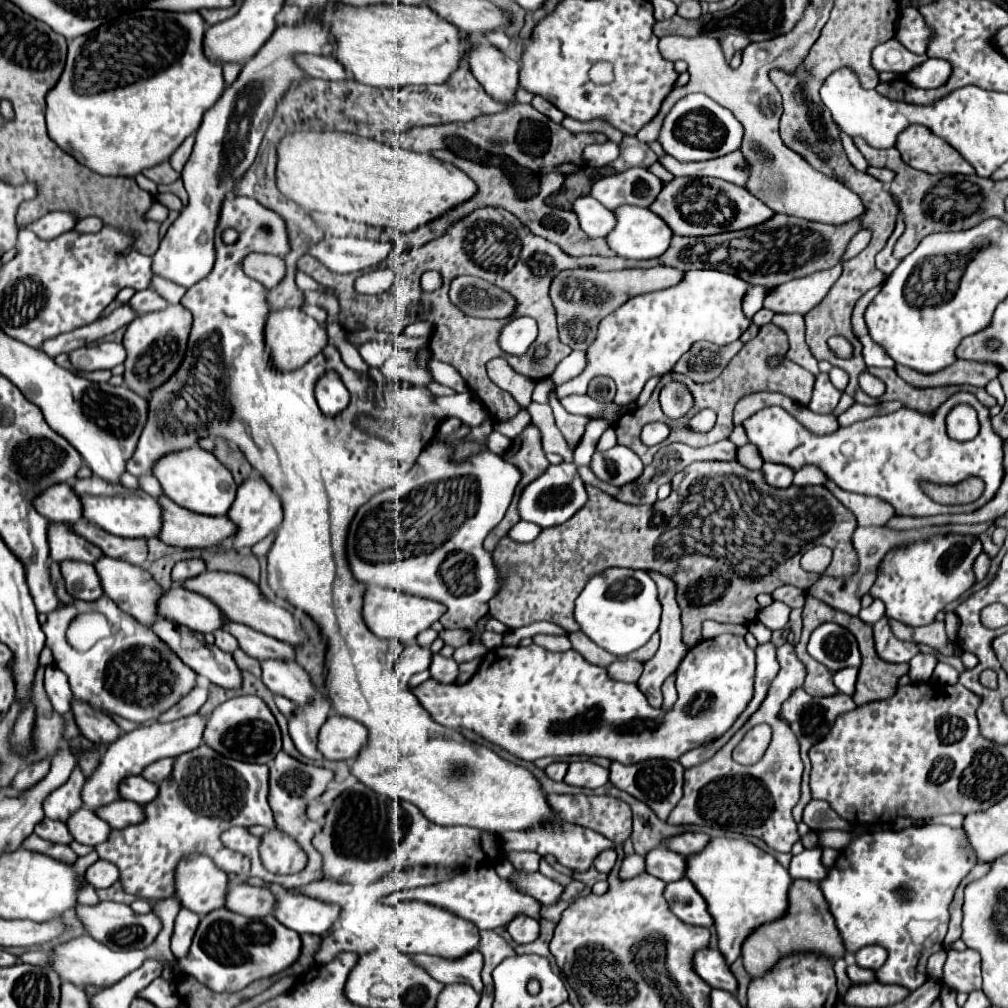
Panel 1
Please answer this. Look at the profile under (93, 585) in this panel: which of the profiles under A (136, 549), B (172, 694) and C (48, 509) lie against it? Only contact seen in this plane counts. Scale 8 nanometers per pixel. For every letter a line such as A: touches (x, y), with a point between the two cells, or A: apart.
A: apart
B: touches (91, 600)
C: apart

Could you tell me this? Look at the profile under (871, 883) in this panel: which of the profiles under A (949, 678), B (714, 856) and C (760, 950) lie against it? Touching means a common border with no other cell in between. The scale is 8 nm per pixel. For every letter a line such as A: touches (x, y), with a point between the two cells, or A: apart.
A: apart
B: apart
C: touches (834, 919)

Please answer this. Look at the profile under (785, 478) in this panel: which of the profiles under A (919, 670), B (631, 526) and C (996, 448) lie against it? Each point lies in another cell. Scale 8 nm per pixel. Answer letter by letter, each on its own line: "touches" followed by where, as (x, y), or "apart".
A: apart
B: touches (773, 485)
C: touches (782, 464)

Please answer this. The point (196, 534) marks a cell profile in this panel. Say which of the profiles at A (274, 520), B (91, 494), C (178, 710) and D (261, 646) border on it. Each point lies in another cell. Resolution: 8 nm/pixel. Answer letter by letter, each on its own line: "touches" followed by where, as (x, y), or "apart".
A: touches (234, 524)
B: touches (162, 516)
C: apart
D: apart

